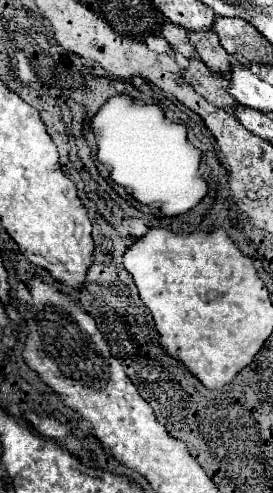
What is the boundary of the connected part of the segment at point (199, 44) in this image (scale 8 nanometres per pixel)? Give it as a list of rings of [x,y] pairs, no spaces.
[[[188,30],[188,38],[208,68],[214,68],[220,74],[228,74],[228,54],[220,46],[218,36],[212,30]]]

